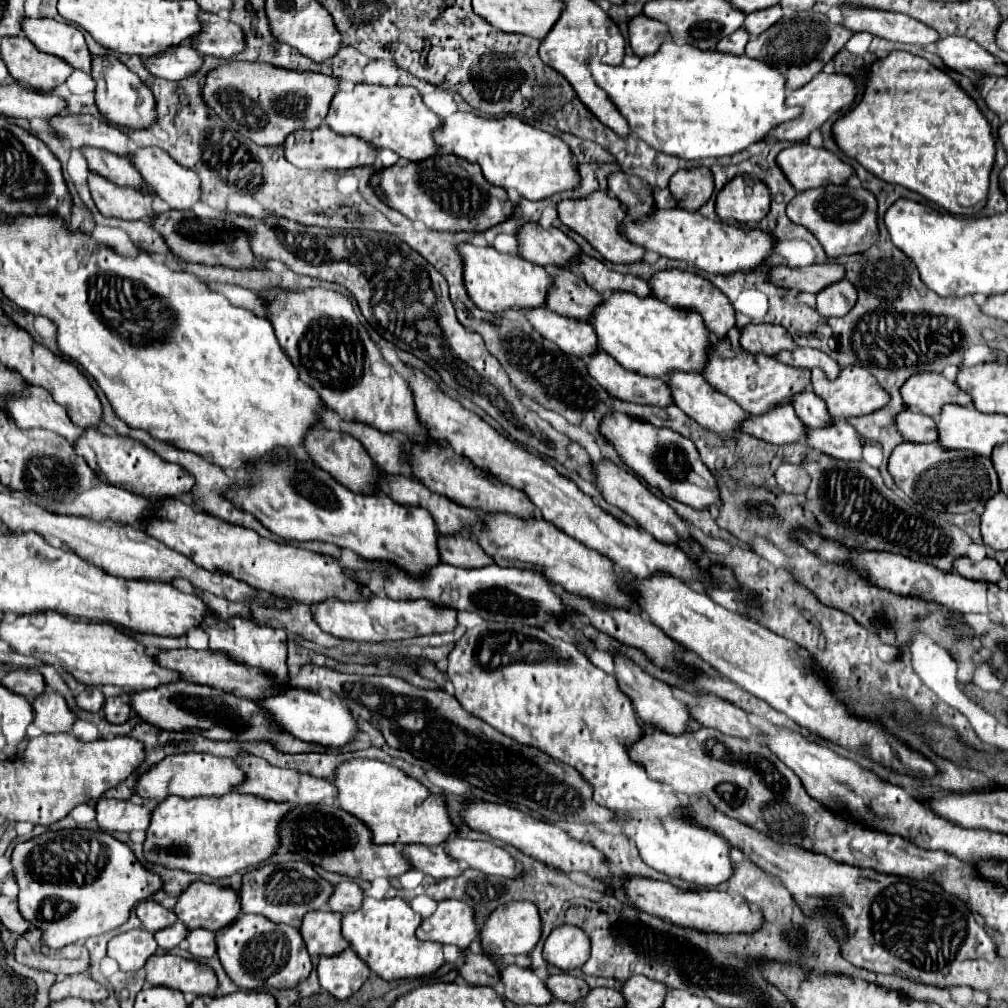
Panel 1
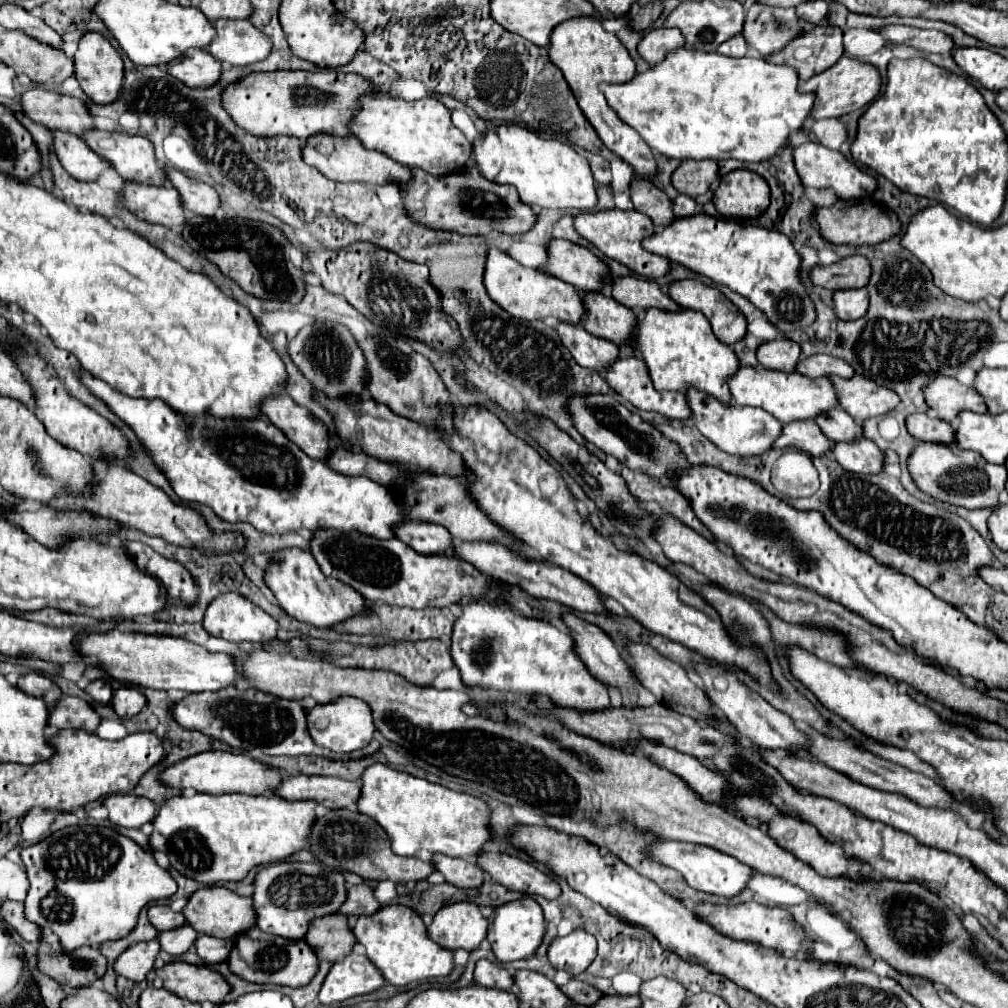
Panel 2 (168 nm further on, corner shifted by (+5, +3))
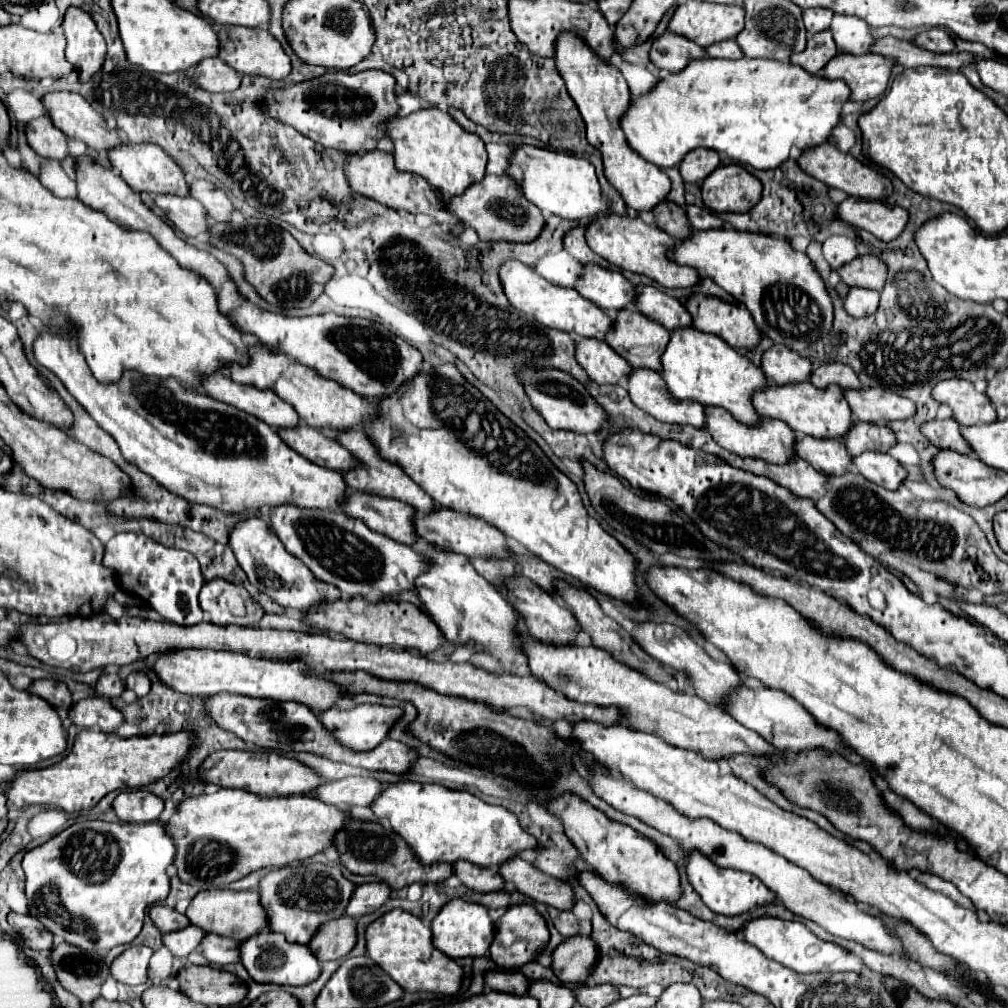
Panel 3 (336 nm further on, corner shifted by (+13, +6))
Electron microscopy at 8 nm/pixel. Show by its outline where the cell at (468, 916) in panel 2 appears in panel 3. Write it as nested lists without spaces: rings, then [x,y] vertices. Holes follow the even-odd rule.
[[[451,900],[449,904],[445,904],[441,912],[435,916],[431,930],[433,930],[435,948],[439,948],[443,954],[455,960],[469,958],[469,956],[473,958],[485,956],[495,936],[495,924],[489,918],[489,910],[485,906],[479,906],[475,902],[465,902],[465,900]]]

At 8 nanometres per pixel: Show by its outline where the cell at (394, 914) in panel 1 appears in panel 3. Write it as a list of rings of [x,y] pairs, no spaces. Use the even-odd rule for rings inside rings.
[[[391,910],[367,926],[367,954],[407,992],[435,992],[453,996],[463,982],[463,968],[457,960],[435,950],[431,930],[405,910]]]

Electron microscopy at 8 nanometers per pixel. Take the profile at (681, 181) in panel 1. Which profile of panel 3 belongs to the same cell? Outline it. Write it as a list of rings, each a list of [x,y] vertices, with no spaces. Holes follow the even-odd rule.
[[[691,150],[691,154],[683,158],[679,170],[685,182],[703,182],[719,164],[721,160],[715,150]]]

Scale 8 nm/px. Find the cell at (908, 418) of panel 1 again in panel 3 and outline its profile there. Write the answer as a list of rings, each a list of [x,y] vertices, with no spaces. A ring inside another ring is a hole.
[[[933,420],[921,426],[921,432],[941,450],[955,450],[961,454],[971,454],[971,446],[961,436],[961,426],[955,420]]]

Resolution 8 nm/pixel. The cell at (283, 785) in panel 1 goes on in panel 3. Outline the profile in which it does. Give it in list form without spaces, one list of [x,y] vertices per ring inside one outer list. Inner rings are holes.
[[[355,776],[327,782],[325,786],[319,786],[313,796],[349,812],[356,819],[373,820],[371,802],[383,792],[383,788],[385,786],[375,778]]]

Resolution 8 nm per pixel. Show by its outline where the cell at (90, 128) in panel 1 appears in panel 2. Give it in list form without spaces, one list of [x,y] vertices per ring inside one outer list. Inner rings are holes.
[[[91,129],[91,133],[83,135],[83,141],[95,151],[99,153],[103,159],[107,159],[123,179],[129,181],[143,181],[143,183],[151,183],[151,185],[163,185],[165,183],[165,175],[163,169],[157,167],[155,163],[155,153],[153,153],[153,143],[145,137],[137,137],[137,135],[127,135],[121,131],[115,133],[107,133],[107,131],[99,131],[99,129]]]

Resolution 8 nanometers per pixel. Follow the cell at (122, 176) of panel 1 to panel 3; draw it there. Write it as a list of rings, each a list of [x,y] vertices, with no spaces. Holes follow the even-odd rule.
[[[45,116],[29,120],[25,124],[25,138],[27,144],[43,158],[63,160],[65,156],[69,156],[67,136]]]

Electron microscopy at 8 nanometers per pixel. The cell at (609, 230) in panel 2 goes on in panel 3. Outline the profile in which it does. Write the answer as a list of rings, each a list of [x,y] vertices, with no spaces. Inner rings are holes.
[[[611,214],[611,218],[607,216],[599,218],[587,226],[585,238],[589,248],[601,258],[605,258],[609,264],[621,270],[643,274],[663,288],[693,288],[701,284],[701,274],[695,268],[681,266],[677,262],[671,262],[671,258],[667,258],[667,254],[675,248],[675,238],[671,238],[659,228],[647,226],[641,218],[629,218],[617,214]]]

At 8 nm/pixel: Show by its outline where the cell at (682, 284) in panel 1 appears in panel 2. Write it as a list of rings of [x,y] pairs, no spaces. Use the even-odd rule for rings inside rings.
[[[683,279],[673,281],[667,287],[667,295],[679,307],[701,311],[709,319],[715,337],[727,345],[737,343],[747,331],[745,317],[737,309],[733,311],[733,303],[715,287],[697,279]]]

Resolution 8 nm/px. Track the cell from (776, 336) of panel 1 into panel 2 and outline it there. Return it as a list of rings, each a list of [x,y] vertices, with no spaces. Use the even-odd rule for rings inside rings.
[[[775,339],[765,341],[757,347],[757,361],[765,369],[777,369],[777,371],[793,371],[795,369],[795,355],[797,361],[801,357],[801,347],[793,339]]]

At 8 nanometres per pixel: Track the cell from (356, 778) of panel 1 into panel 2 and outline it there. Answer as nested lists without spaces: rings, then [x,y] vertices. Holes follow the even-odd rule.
[[[371,763],[371,767],[365,767],[359,781],[361,795],[357,799],[357,811],[373,817],[387,831],[391,849],[395,849],[397,855],[411,857],[419,849],[425,849],[449,857],[477,859],[483,853],[489,841],[489,807],[481,799],[391,769],[385,763]]]

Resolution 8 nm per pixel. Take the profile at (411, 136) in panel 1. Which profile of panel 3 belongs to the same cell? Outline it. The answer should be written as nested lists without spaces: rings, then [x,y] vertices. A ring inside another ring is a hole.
[[[439,108],[419,110],[405,118],[397,118],[385,126],[385,132],[395,142],[395,166],[403,172],[423,176],[445,196],[459,196],[485,176],[485,142],[477,134],[463,130],[447,112]]]

